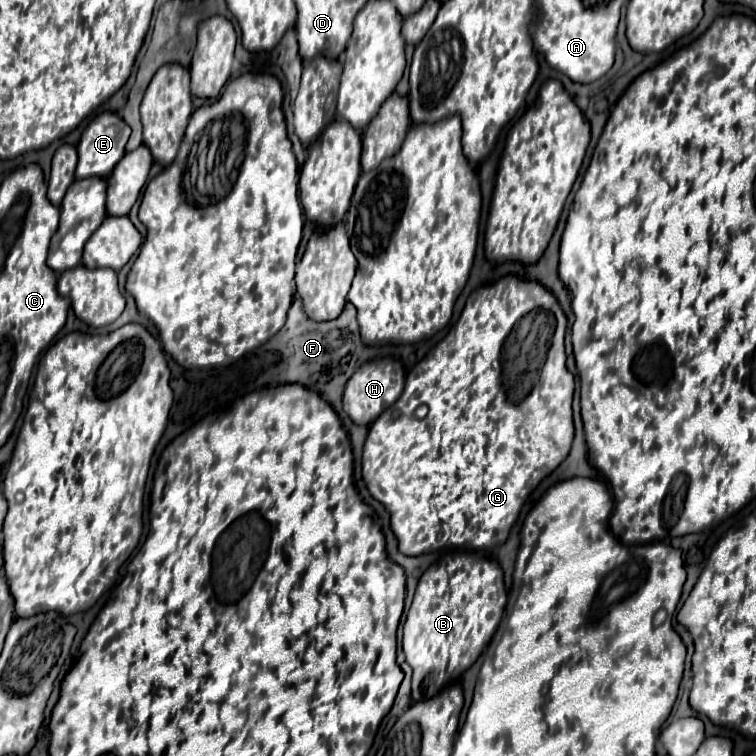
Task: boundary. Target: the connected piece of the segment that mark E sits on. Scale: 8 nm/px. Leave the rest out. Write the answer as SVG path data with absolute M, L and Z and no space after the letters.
M117 113L97 115L81 135L77 145L79 163L75 177L101 177L107 179L119 159L125 155L125 143L131 135L131 127Z

